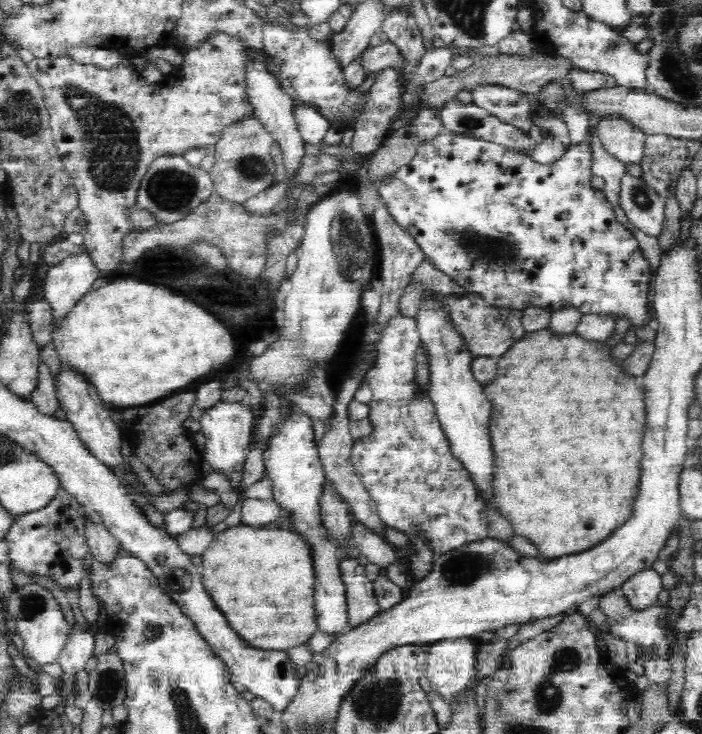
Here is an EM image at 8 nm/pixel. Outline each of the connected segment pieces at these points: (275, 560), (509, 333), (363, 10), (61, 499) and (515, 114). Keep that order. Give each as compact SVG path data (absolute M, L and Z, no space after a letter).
M237 525L216 533L201 554L201 581L206 593L224 614L228 626L240 636L245 645L262 651L287 651L310 640L317 630L314 616L314 588L312 588L312 560L310 549L291 530L254 528Z
M469 292L468 296L462 299L444 298L444 302L474 356L500 358L510 347L528 336L524 324L512 315L510 308L493 306L478 293Z
M368 2L356 7L352 17L340 33L335 33L330 42L332 60L344 71L352 62L359 60L359 54L369 47L369 38L378 30L385 15L377 2Z
M62 489L46 508L17 516L6 536L10 570L22 576L48 578L66 598L70 594L80 593L80 582L84 578L89 552L83 527L86 512L85 507Z
M477 85L471 93L473 103L491 116L526 131L533 124L531 105L520 91L500 85Z

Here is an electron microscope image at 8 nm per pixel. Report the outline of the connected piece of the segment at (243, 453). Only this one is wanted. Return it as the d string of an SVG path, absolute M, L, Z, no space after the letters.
M220 399L214 404L198 408L201 430L206 437L206 449L202 456L214 471L224 472L230 478L230 484L238 490L242 466L249 452L252 438L253 408L247 400L225 401Z

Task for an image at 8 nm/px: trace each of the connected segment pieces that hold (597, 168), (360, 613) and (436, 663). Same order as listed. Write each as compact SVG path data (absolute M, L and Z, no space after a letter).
M596 130L591 136L591 174L604 179L604 195L612 204L619 204L620 191L622 190L622 178L627 174L626 165L614 158L606 150L596 135Z
M344 560L340 570L345 584L348 626L354 630L380 616L384 610L378 603L373 584L364 573L364 561Z
M468 637L432 643L427 651L425 674L430 686L447 698L466 686L474 668L476 642Z

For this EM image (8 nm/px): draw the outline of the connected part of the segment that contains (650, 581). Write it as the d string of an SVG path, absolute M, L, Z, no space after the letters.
M644 567L630 576L620 590L628 596L632 605L643 607L657 600L658 593L663 589L661 579L662 575L656 569Z

